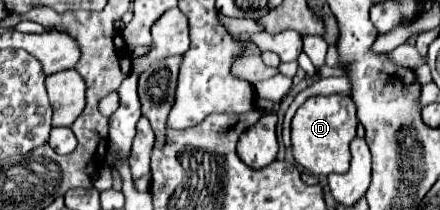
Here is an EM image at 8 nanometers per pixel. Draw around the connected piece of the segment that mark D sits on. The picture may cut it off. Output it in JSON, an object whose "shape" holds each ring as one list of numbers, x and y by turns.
{"shape":[[317,95,309,97,295,113,291,123,291,149,295,161,313,175,345,173,349,169,349,143,355,137,357,111,347,95]]}

